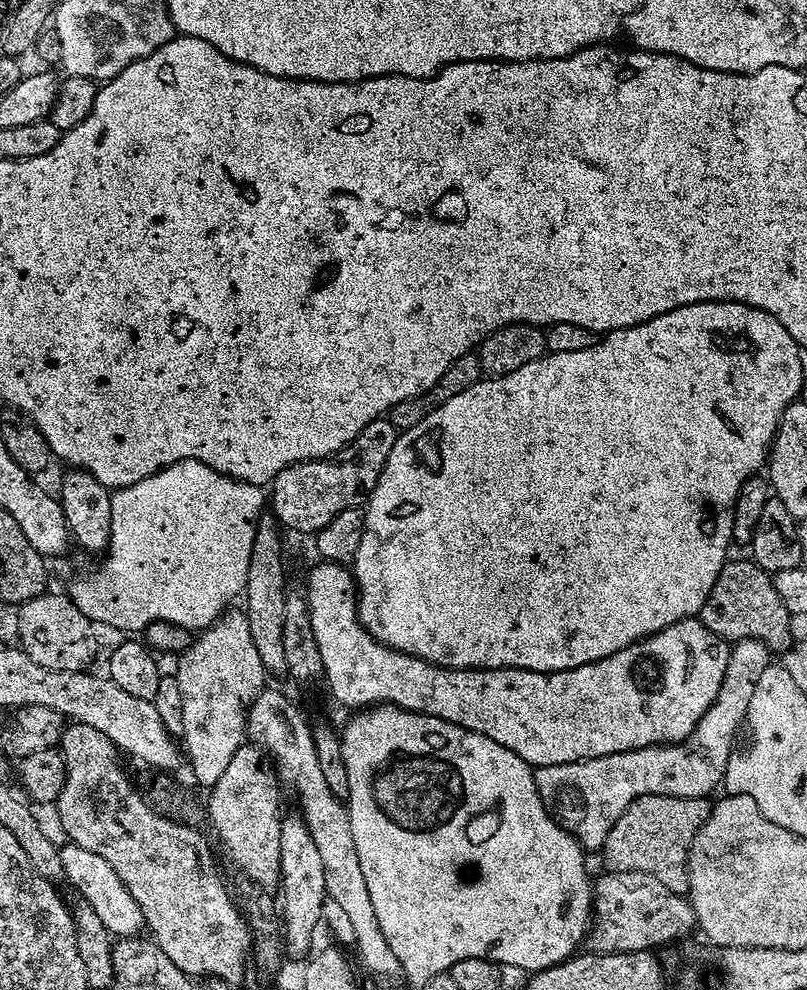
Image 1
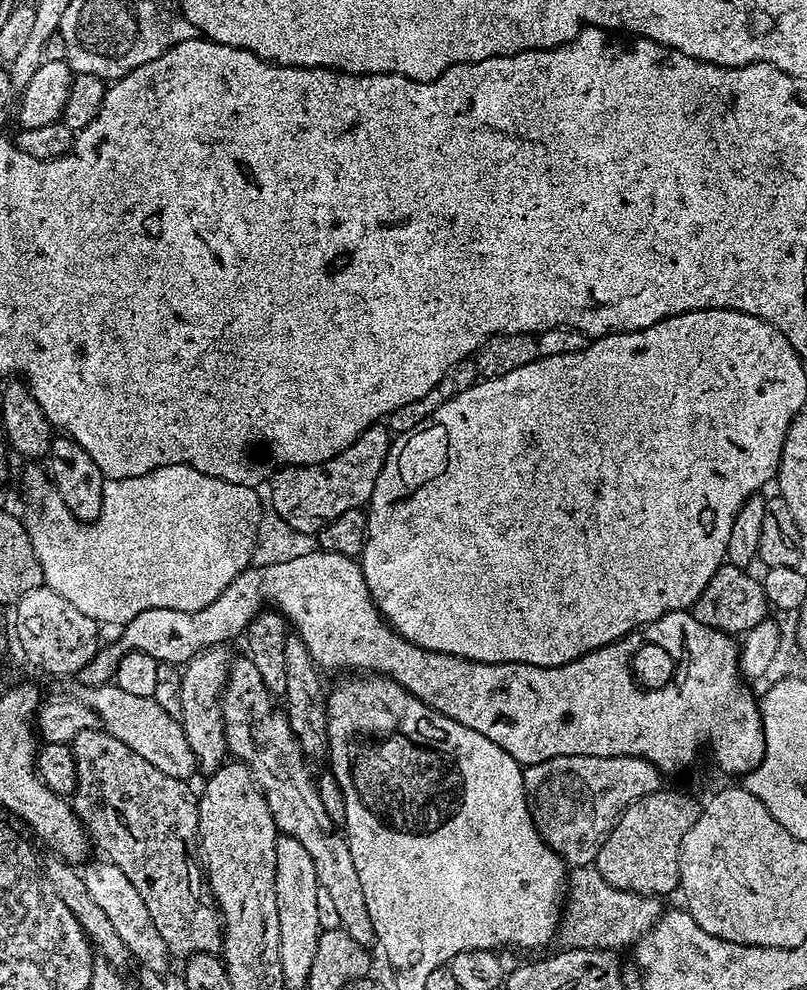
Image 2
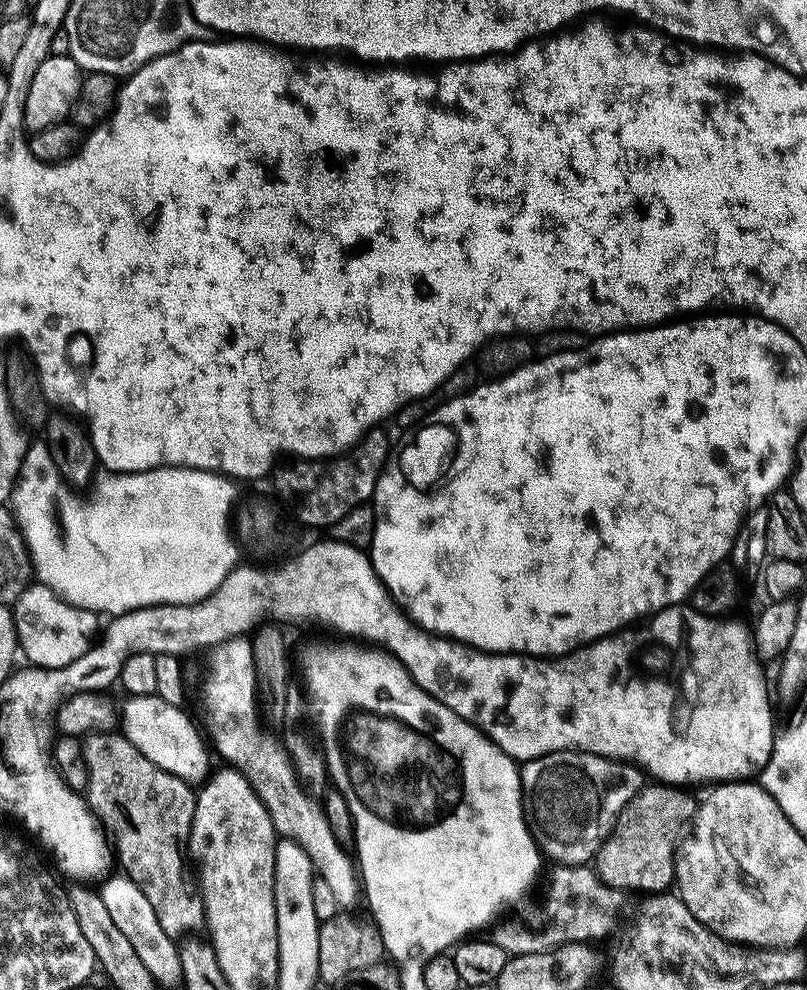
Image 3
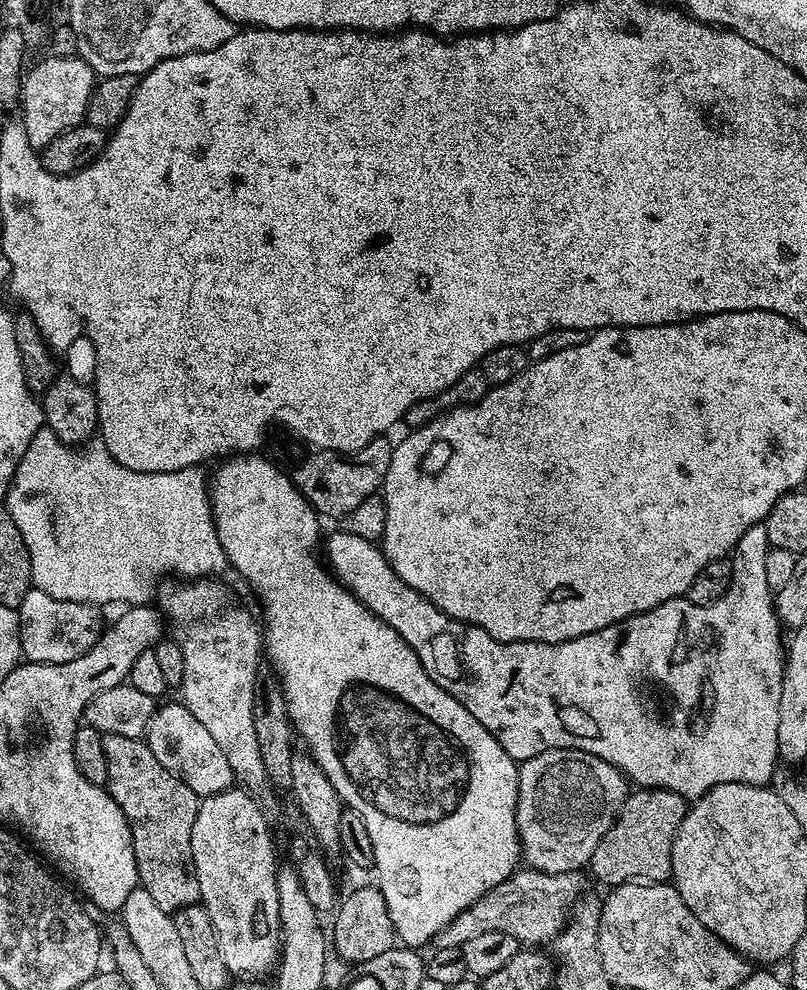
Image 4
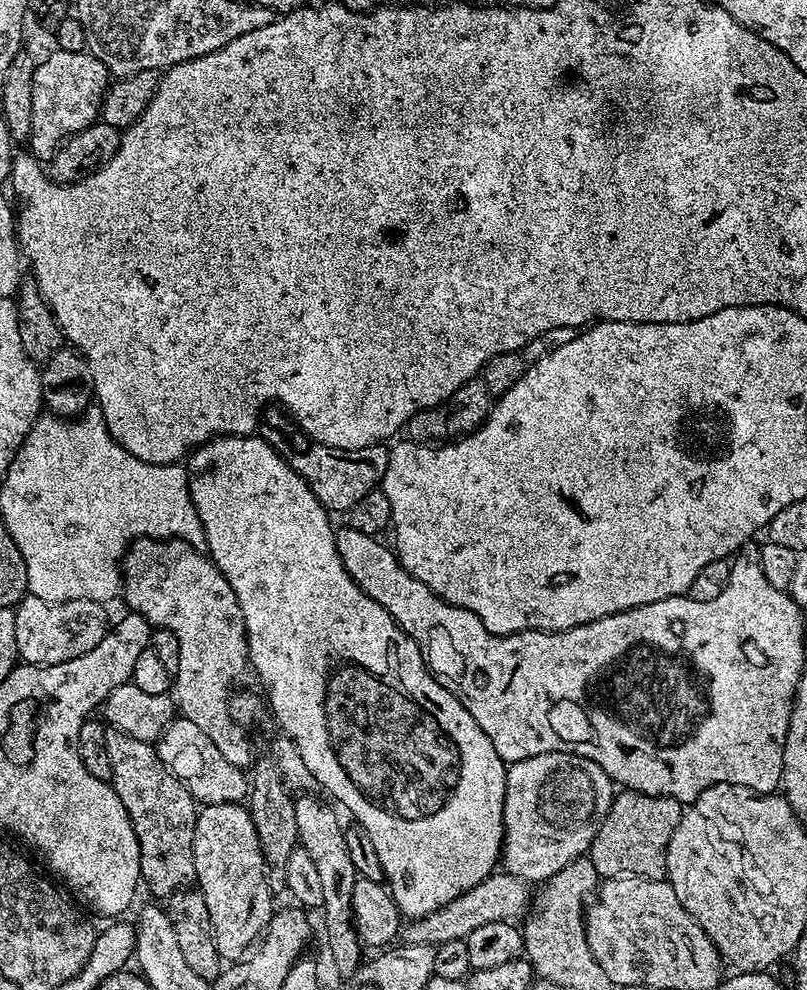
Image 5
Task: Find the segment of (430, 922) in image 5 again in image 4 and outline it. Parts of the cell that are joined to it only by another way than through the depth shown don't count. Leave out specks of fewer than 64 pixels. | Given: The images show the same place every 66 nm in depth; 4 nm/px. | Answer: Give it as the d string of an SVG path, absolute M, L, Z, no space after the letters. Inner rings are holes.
M529 867L517 870L507 880L493 886L486 895L479 896L466 910L459 912L436 936L435 947L460 949L477 934L490 932L510 934L524 946L547 945L564 931L569 921L570 916L566 912L580 892L580 878L575 872L546 874Z

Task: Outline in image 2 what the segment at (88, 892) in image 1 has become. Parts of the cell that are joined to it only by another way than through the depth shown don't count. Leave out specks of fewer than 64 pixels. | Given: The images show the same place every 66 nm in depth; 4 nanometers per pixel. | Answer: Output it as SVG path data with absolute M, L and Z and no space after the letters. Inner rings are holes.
M107 862L91 864L89 863L82 872L86 890L90 890L90 898L94 898L94 902L98 902L98 906L102 906L102 910L106 910L106 918L110 918L110 922L114 925L114 930L118 930L122 942L126 942L129 953L135 959L137 956L148 967L149 973L163 973L167 969L164 967L167 966L168 960L170 961L170 953L166 942L162 942L162 934L158 934L158 930L154 930L154 922L150 918L150 910L146 910L146 902L142 902L138 890L134 890L134 886L130 886L130 878L126 878L126 874L122 874L122 870L118 870L118 866Z

